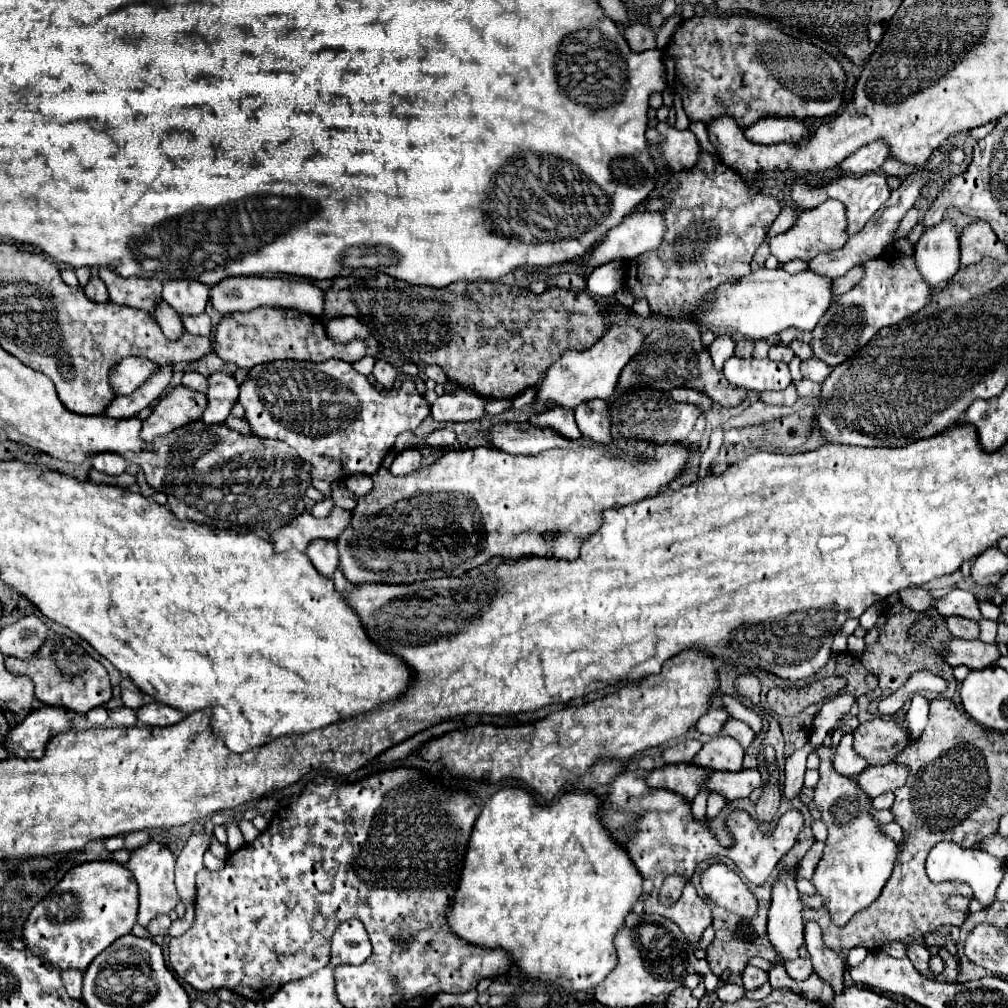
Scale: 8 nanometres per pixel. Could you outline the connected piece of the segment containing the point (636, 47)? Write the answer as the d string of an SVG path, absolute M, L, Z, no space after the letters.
M633 23L625 29L625 39L633 51L649 51L655 49L655 33L639 23Z

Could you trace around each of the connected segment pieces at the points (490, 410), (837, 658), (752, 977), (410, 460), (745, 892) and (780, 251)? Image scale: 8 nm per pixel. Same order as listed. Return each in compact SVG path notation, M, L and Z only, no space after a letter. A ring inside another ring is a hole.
M501 399L501 401L487 401L485 413L487 413L487 415L499 415L499 413L507 411L509 407L511 407L511 401L507 401L507 399Z
M841 653L841 655L831 655L827 665L823 667L823 675L841 675L849 681L849 691L855 695L863 695L869 691L877 689L877 677L869 673L861 659L851 655L851 653Z
M747 965L745 971L741 973L741 979L743 979L745 989L757 989L767 981L767 971L753 967L753 965Z
M409 447L409 449L401 451L401 453L393 459L389 471L391 471L393 475L409 475L409 473L413 473L419 465L421 465L421 451L415 449L415 447Z
M711 865L703 871L703 889L707 897L745 919L751 919L757 911L757 897L745 887L741 877L727 865Z
M827 199L819 207L803 211L803 215L795 221L795 225L789 231L775 235L771 239L771 253L777 257L779 263L787 263L791 259L811 261L817 253L843 247L847 243L847 239L849 239L849 235L847 235L847 211L845 211L843 203L839 203L835 199Z

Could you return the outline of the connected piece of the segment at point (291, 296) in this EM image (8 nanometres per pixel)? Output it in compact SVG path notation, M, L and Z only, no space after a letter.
M227 277L215 285L209 285L209 297L211 305L221 313L221 315L233 315L237 311L253 311L259 307L283 307L283 309L297 309L297 311L307 311L309 315L321 317L323 313L323 301L325 293L309 283L309 281L291 281L291 279L281 279L281 277Z

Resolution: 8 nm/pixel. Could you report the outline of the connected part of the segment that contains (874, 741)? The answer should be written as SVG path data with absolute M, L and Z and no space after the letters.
M873 719L873 721L867 721L863 725L859 725L853 733L855 737L855 751L859 755L863 755L867 759L869 765L887 765L893 761L893 757L909 743L907 741L907 729L905 725L893 721L893 719Z

